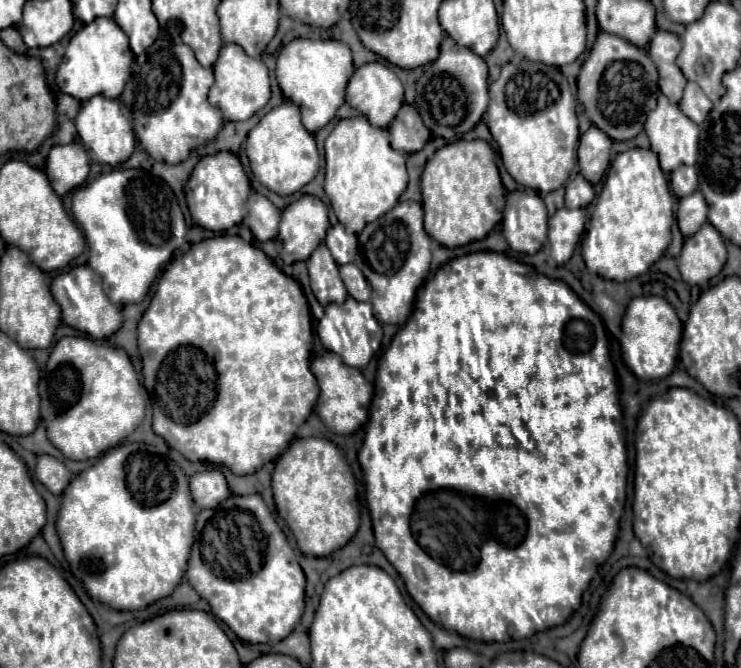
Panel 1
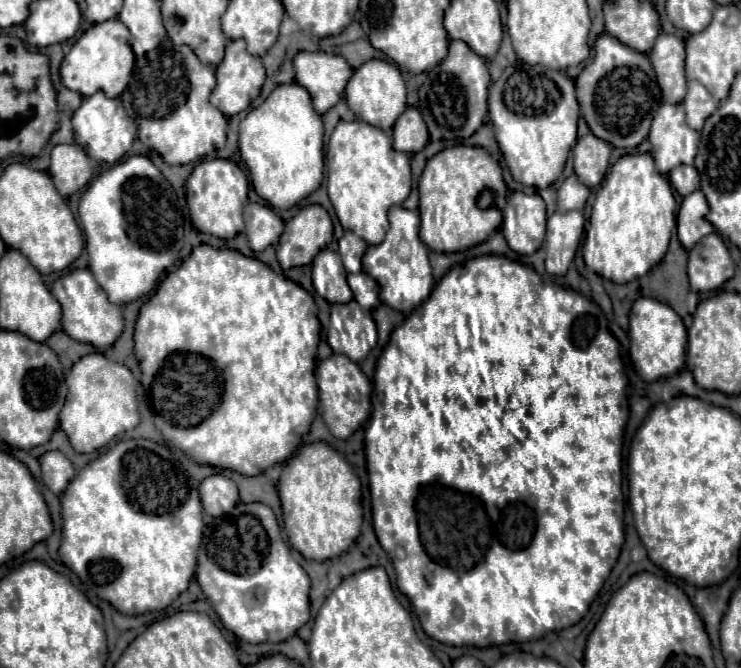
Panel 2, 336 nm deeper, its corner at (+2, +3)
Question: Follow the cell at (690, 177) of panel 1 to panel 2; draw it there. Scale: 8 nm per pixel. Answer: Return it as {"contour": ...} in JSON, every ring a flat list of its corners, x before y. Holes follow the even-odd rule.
{"contour":[[679,165,669,173,669,181,675,187,675,191,679,195,687,195,693,193,695,189,699,189,699,173,693,165]]}

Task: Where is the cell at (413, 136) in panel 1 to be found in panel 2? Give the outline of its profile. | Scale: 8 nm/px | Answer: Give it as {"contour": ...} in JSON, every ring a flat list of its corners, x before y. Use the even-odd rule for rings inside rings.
{"contour":[[407,107,393,127,393,149,403,153,417,153,429,141,427,125,415,107]]}

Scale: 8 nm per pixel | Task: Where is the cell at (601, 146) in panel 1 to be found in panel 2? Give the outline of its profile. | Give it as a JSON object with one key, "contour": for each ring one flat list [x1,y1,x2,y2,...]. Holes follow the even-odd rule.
{"contour":[[593,133,581,137,573,147,573,163,579,181,587,187,597,187,609,167,611,145,607,141,599,141]]}

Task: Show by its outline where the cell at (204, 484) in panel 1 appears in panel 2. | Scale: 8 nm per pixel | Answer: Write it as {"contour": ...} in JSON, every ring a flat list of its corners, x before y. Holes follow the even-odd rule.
{"contour":[[221,473,205,477,199,485,199,495,205,513,209,513,211,517,221,517,223,513,229,513,239,501,235,481]]}

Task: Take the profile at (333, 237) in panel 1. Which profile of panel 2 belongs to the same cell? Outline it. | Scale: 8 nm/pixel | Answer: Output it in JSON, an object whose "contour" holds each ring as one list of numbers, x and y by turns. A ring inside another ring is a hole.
{"contour":[[347,231,339,239,339,255,343,259,347,273,359,273,361,271,361,257,363,257,365,249,367,249,367,243,351,231]]}

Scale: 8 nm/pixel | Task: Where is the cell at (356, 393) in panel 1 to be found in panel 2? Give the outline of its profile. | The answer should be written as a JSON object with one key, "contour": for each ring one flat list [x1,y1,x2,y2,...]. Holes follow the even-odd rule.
{"contour":[[331,355,323,361,319,361,315,377,317,377,319,394,319,415,323,417,331,435,335,435,337,439,347,439,361,425,365,425,371,415,371,383,369,383,369,379,363,375,359,365,353,363,345,355]]}

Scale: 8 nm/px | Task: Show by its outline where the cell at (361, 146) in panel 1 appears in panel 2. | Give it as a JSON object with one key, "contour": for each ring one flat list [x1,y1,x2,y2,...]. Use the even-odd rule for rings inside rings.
{"contour":[[341,121,331,133,327,149,327,191,343,229,377,245,387,233,389,207,401,205,411,191,409,155,395,151,391,137,365,121]]}

